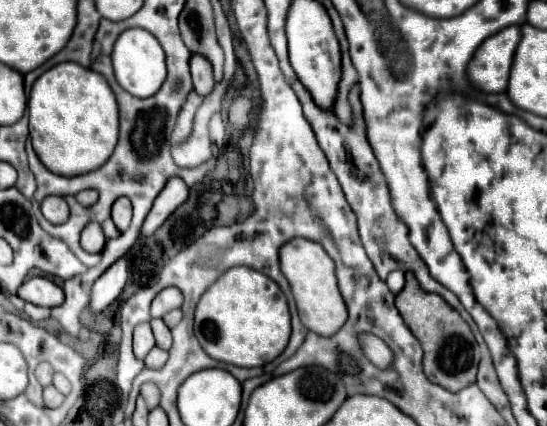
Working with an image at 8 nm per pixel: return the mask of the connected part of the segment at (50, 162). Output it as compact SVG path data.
M72 61L60 63L36 79L28 99L28 111L32 147L40 161L46 165L46 169L50 169L56 175L74 177L100 169L110 159L118 143L118 103L114 99L110 85L96 71L86 69L82 65L74 65Z

